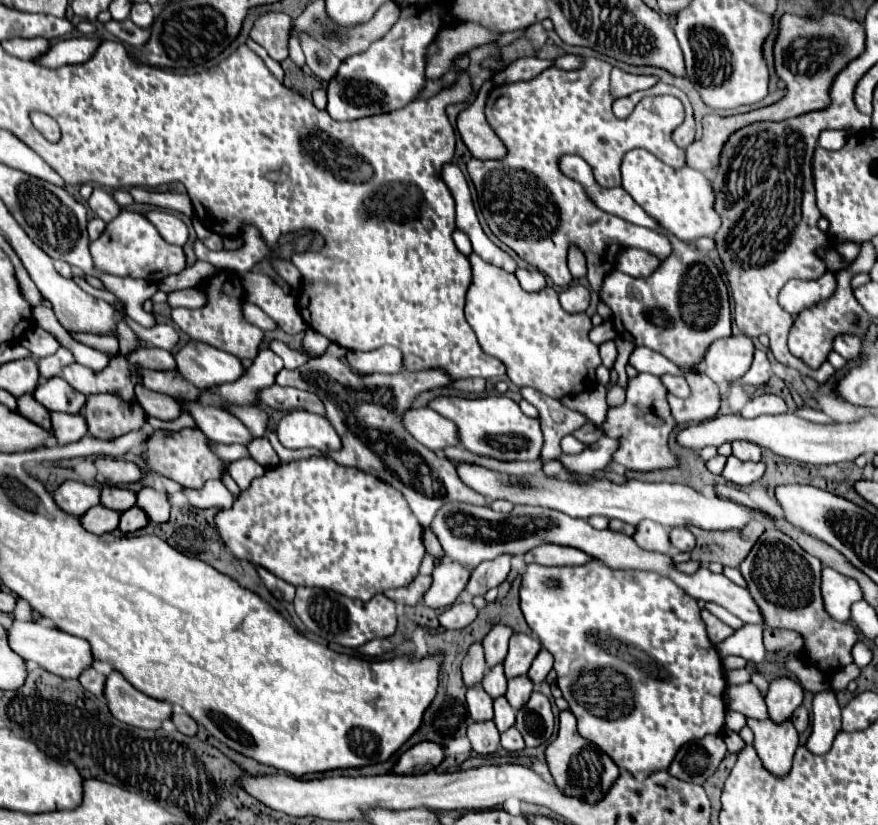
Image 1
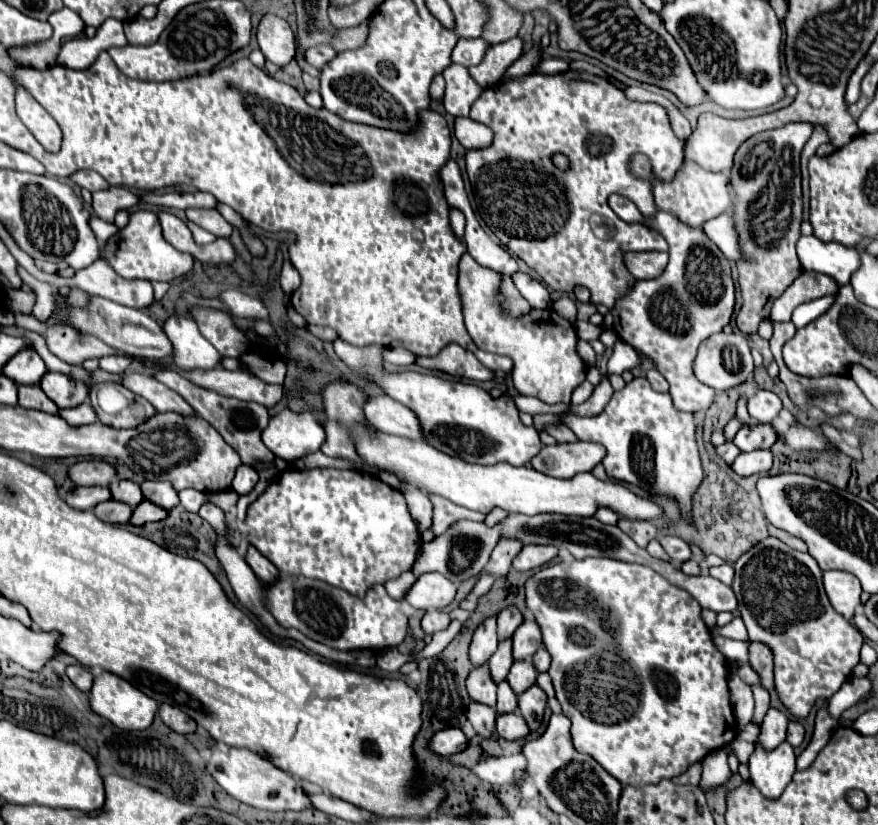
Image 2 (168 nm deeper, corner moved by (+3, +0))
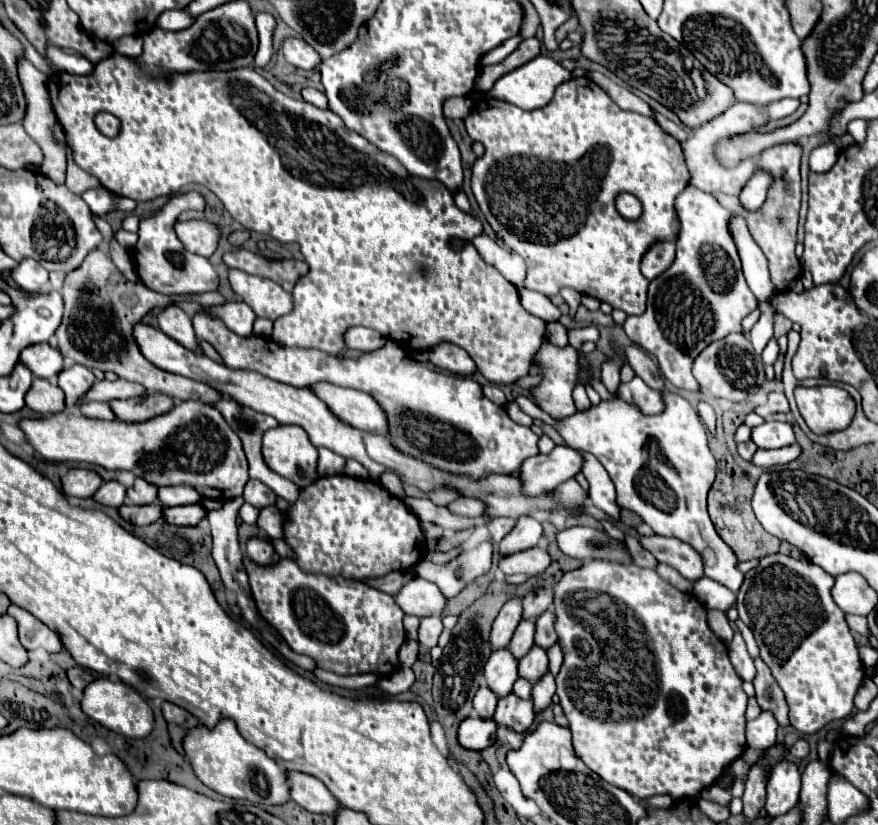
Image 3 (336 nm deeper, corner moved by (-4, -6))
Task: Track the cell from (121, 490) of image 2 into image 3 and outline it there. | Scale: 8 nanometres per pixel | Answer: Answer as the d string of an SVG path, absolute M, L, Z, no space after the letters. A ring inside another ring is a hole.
M137 479L135 485L127 489L127 499L133 505L151 505L157 501L157 489L155 489L155 485L151 485L143 479Z

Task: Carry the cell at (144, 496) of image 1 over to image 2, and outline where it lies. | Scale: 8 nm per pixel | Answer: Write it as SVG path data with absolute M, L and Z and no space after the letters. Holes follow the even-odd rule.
M144 481L142 493L144 493L144 499L148 499L164 509L174 509L180 503L176 489L164 481Z

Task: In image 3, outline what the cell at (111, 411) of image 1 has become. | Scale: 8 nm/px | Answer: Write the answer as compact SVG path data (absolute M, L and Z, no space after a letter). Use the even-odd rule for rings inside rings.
M153 393L153 395L135 397L135 399L113 399L109 401L109 405L117 419L127 423L141 423L167 413L173 407L173 401L169 395Z

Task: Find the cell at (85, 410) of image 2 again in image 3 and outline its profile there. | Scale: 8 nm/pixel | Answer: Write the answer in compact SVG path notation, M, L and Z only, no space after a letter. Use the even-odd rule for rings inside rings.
M93 401L93 403L81 403L81 413L85 415L85 417L91 417L91 419L113 419L115 415L111 413L111 409L109 409L109 405L107 403L99 403L99 401Z

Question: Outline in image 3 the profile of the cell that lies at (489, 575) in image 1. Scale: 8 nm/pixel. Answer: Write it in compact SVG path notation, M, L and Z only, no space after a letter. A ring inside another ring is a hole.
M519 517L511 533L507 533L507 537L503 537L503 541L499 543L499 555L507 557L511 553L531 549L537 545L539 537L541 537L541 523L531 517Z

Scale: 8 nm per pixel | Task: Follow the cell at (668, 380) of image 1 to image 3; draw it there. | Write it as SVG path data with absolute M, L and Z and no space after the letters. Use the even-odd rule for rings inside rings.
M637 345L627 347L627 359L629 365L633 367L633 371L651 387L651 389L663 389L663 377L659 373L657 363L653 361L653 357L649 357L643 349L639 349Z

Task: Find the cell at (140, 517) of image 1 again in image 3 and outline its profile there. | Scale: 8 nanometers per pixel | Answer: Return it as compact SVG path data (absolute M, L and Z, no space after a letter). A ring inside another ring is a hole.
M199 505L163 509L163 519L171 525L197 525L201 517L205 517L205 509Z

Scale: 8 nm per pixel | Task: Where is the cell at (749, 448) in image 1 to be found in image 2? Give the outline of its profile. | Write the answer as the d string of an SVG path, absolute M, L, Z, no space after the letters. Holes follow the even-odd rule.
M756 423L756 427L742 427L732 443L740 451L770 449L776 443L776 431L772 423Z

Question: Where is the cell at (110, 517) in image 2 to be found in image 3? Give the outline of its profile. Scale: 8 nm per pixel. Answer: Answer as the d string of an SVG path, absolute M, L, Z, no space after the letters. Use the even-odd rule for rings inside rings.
M121 505L119 515L131 525L151 525L161 517L161 505Z

